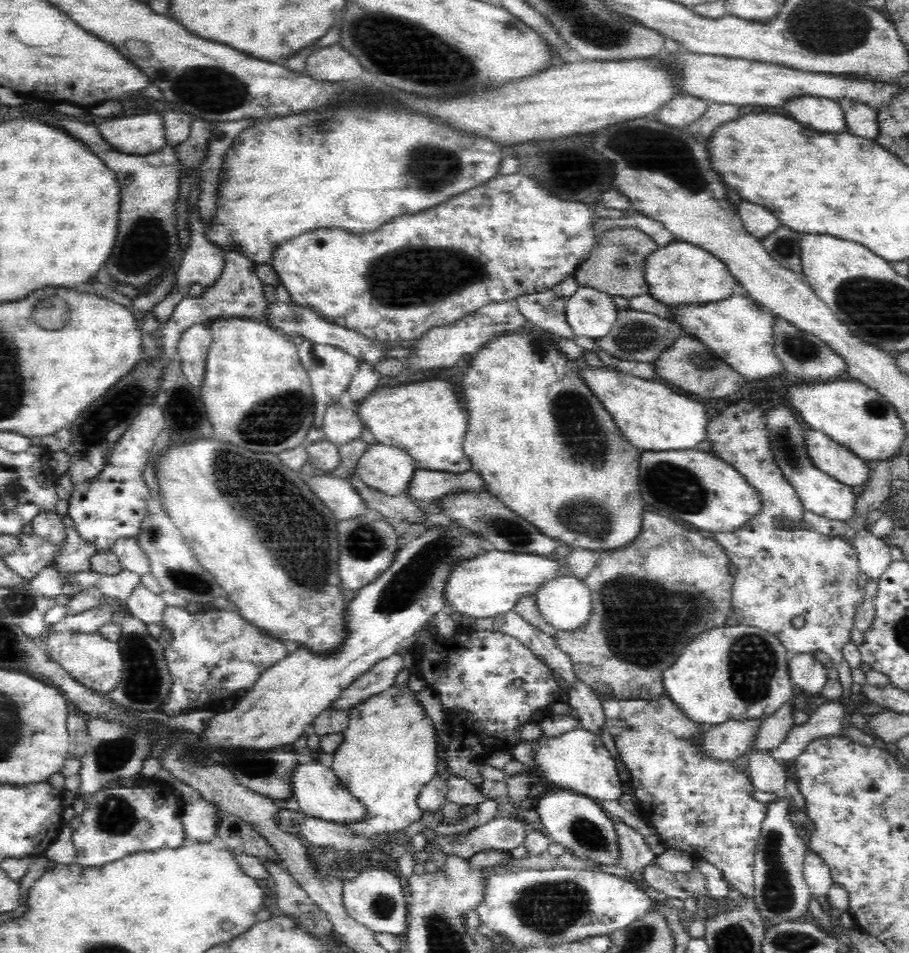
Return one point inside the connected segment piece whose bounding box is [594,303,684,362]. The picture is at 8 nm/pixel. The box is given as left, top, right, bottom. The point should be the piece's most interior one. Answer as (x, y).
(633, 335)

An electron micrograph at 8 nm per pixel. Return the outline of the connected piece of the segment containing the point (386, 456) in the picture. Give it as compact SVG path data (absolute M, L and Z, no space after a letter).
M382 443L368 445L354 468L365 484L391 496L404 494L415 470L414 460L406 451Z

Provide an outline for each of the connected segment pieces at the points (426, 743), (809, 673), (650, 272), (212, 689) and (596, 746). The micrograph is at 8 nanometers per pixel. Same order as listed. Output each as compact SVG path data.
M394 684L349 710L344 744L334 754L331 769L370 809L368 822L348 826L354 833L370 836L403 834L410 822L422 816L416 804L419 792L438 774L437 730L422 704L419 693Z
M797 653L787 662L787 675L798 690L810 696L819 695L828 680L826 668L812 654Z
M675 239L658 247L646 262L648 294L660 303L709 303L722 301L741 292L739 282L732 276L727 264L698 245Z
M168 606L164 620L171 632L170 646L164 653L171 685L156 710L166 716L190 714L237 690L249 691L260 675L289 655L285 644L264 636L231 607L192 614L185 607Z
M578 726L568 734L562 734L560 738L552 738L548 742L540 740L540 746L536 751L538 751L536 754L538 767L549 782L586 795L599 804L622 800L624 782L618 775L613 758L597 736L593 736Z

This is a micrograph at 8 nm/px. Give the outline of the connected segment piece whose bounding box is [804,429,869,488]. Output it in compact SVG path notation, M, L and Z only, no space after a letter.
M809 430L804 433L806 457L820 472L844 487L854 487L867 483L868 467L864 461L846 448L834 443L824 433Z

